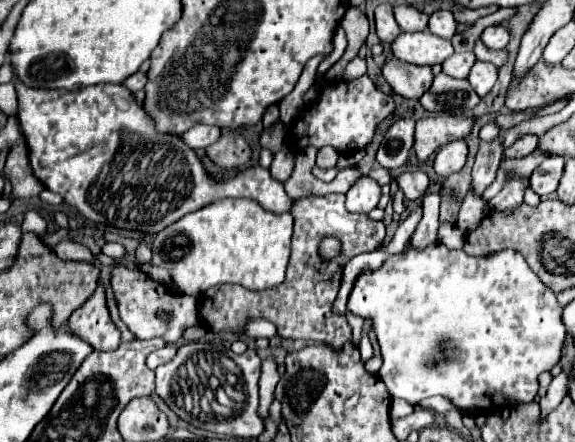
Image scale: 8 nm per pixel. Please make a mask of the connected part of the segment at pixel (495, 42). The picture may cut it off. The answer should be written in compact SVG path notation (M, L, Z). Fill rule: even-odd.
M486 27L480 35L480 41L488 47L488 49L504 49L508 45L508 31L504 27Z

